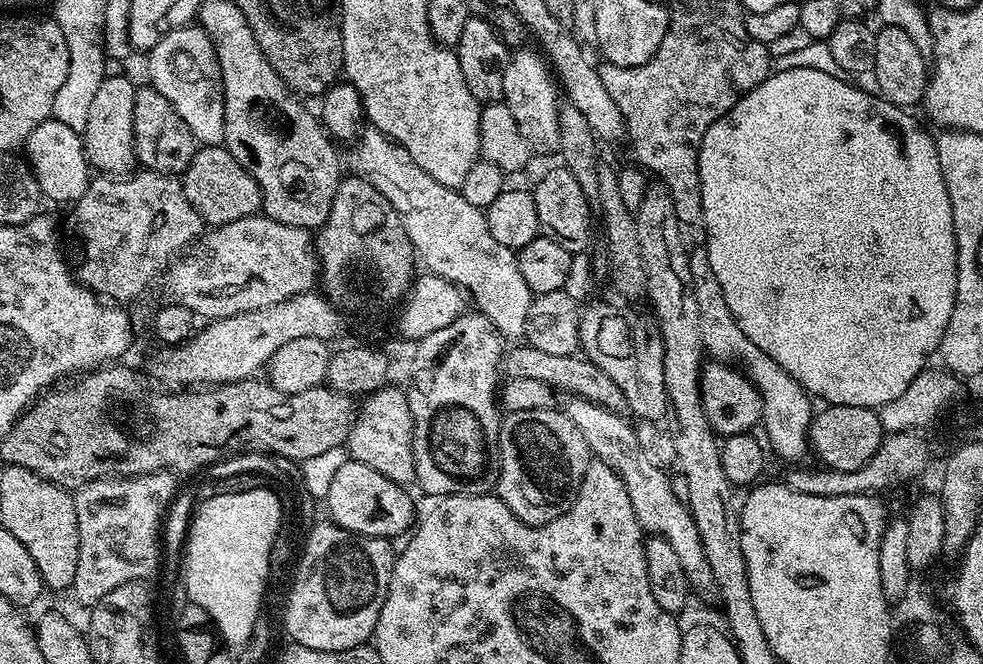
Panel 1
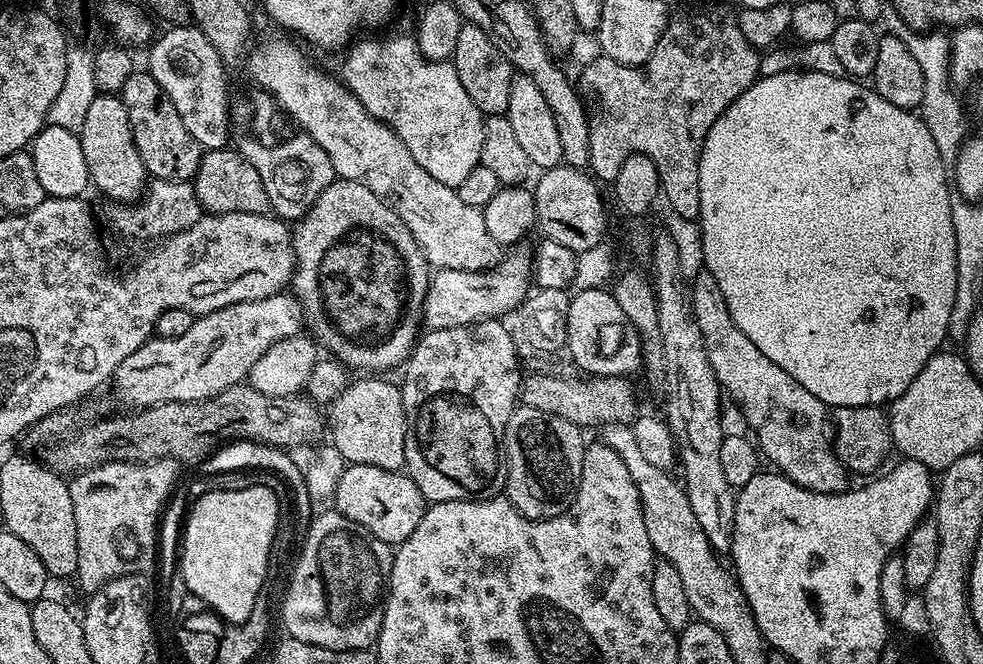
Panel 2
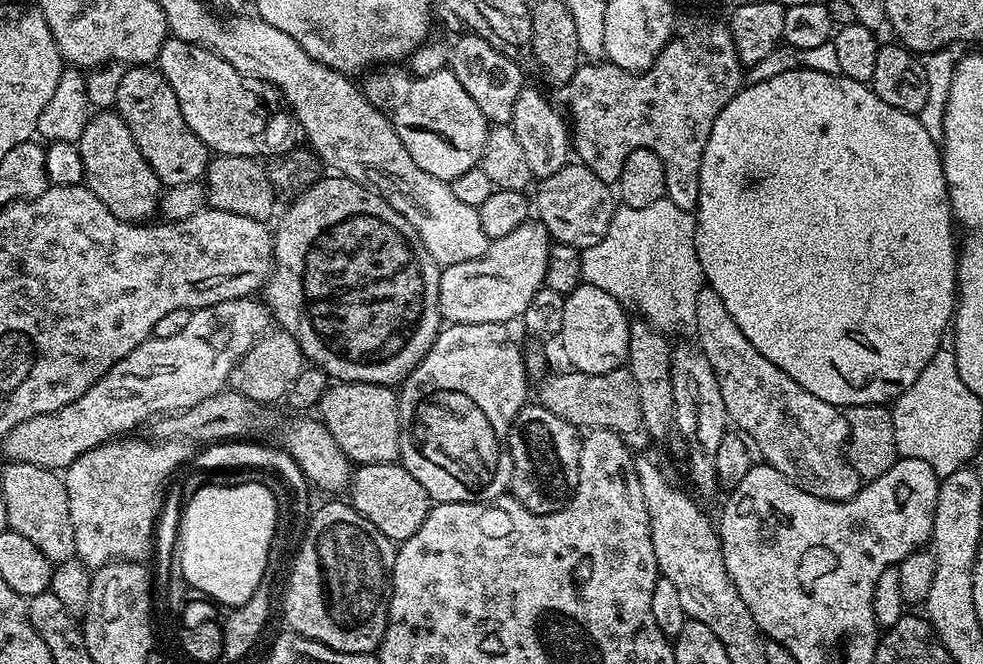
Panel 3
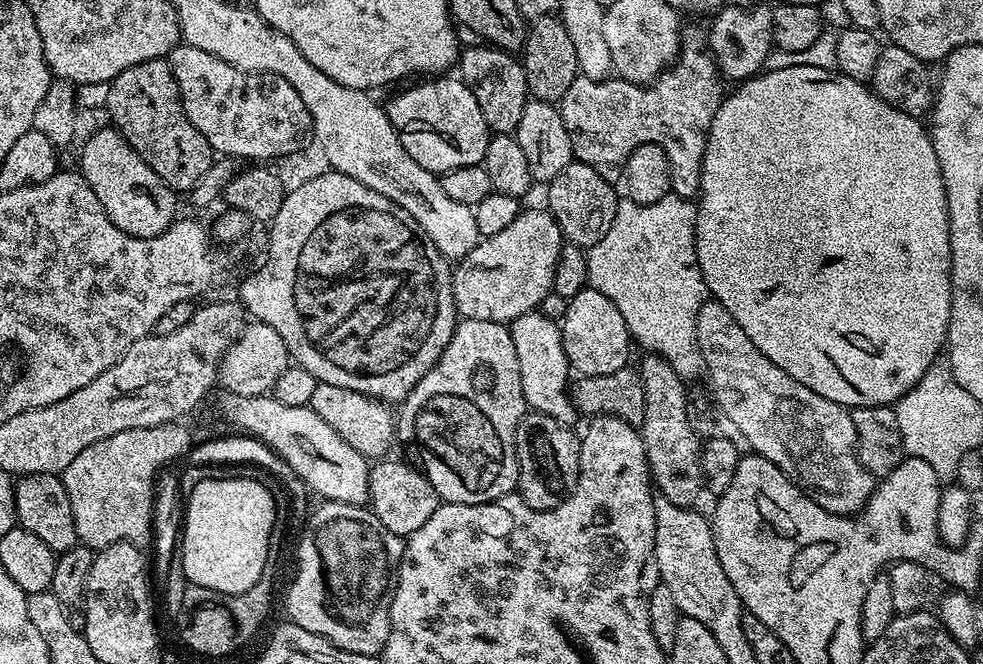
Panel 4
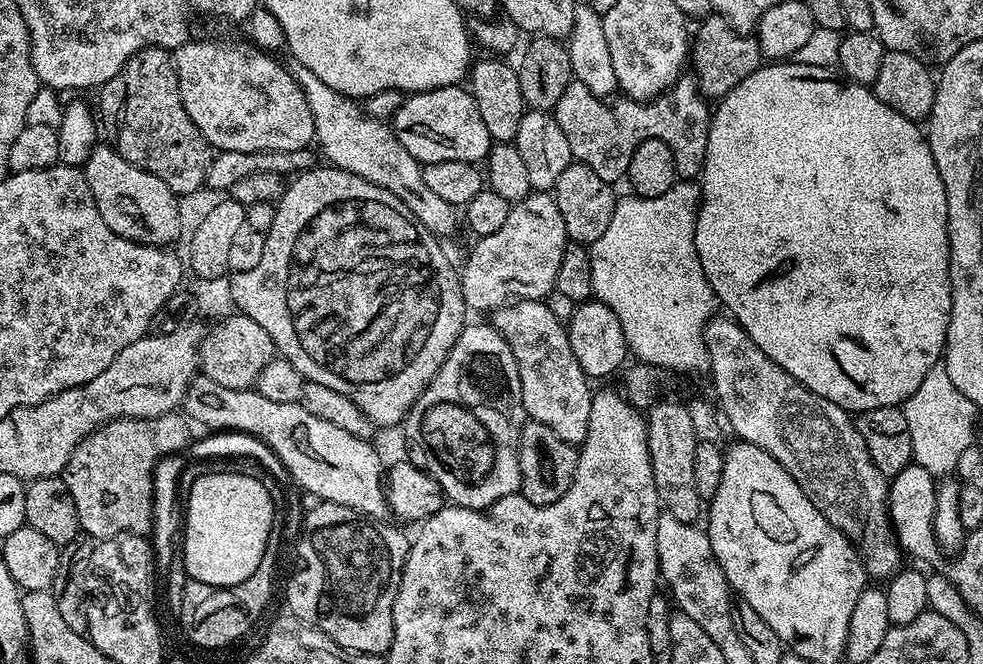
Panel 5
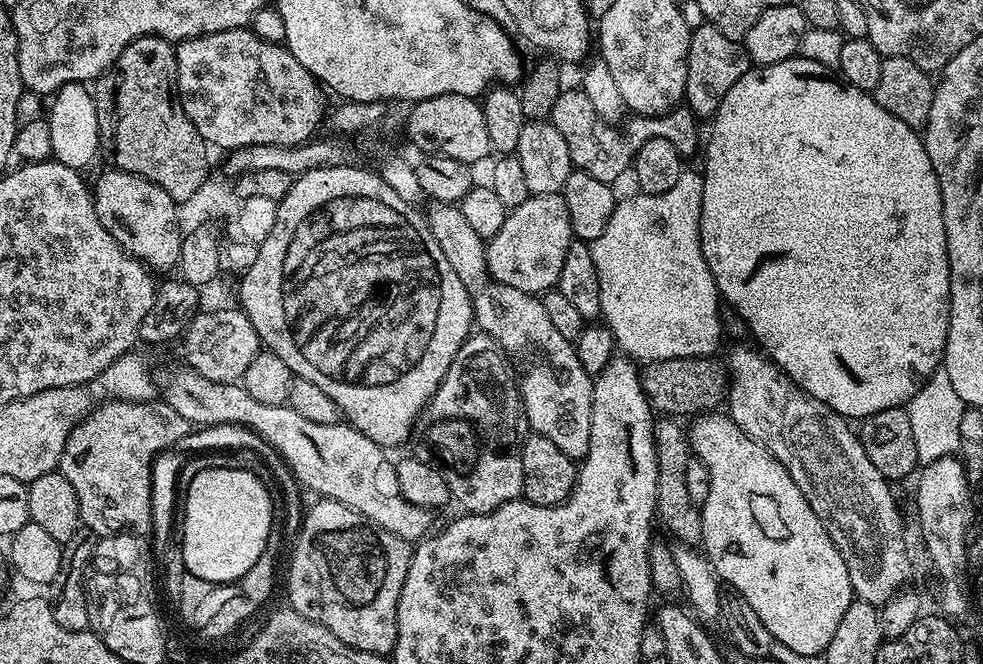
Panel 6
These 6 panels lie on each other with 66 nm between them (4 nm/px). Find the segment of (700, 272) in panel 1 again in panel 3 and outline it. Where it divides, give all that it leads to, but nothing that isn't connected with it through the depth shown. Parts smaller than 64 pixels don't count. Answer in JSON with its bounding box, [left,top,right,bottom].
[694,286,862,500]

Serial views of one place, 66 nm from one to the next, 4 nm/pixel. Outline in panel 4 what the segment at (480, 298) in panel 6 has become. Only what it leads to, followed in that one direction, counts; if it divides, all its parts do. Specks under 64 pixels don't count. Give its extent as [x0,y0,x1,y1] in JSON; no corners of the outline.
[510,310,578,425]

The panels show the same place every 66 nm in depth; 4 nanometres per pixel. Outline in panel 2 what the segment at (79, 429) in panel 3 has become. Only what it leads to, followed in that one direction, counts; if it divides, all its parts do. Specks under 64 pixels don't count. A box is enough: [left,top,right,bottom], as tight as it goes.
[114,294,305,409]

